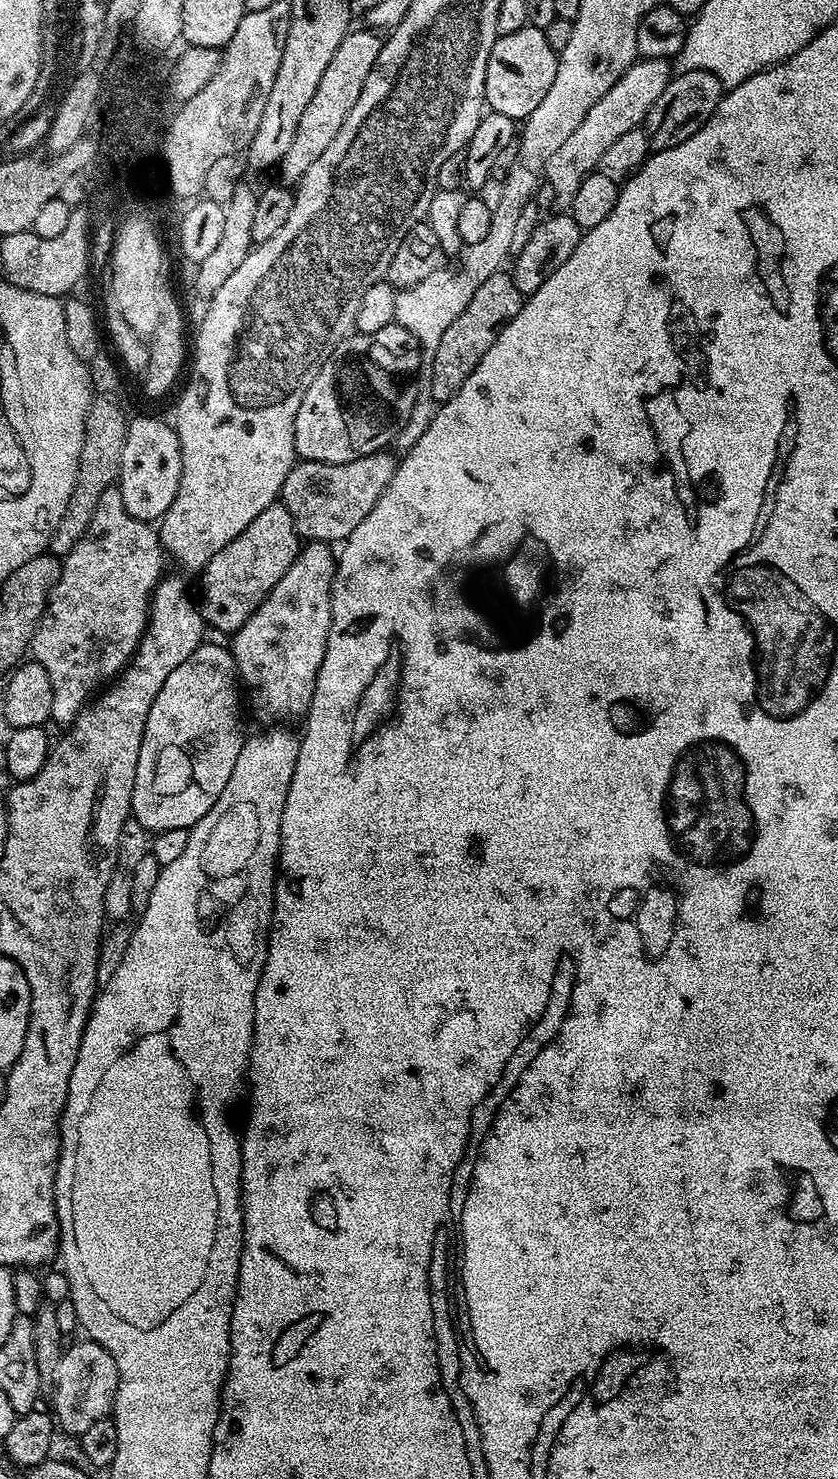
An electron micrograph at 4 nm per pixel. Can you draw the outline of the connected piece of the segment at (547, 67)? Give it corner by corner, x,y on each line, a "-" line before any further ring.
529,26
514,30
514,34
497,35
486,62
484,98
487,107
498,114
506,114
506,118
517,122
527,120
530,114
534,114
538,102
546,98
546,90
550,90
556,77
557,63
558,54
550,42
546,42
542,28

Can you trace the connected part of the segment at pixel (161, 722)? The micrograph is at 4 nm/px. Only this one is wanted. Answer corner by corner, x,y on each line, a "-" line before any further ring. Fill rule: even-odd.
211,642
200,644
198,650
194,650
194,654
190,654
190,658
186,658
186,662
182,662
182,666
178,666
170,673
170,678
166,678
162,690
158,690
158,694
154,698
154,706
150,706
150,714
146,718
146,730
142,734
142,750
138,750
138,774
134,778
134,794
132,795
132,816
149,834
178,830
179,828
192,829
207,814
210,806
214,806
214,802
218,802
222,790
226,790
226,782
230,782
230,774
234,774
238,754
246,739
246,732
240,729
239,691
241,692
238,687
238,673
231,651
225,645
223,648
222,645
211,644

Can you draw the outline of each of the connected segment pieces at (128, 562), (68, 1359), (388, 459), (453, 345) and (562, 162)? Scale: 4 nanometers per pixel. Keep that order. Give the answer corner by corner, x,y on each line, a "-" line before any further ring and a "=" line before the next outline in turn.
119,487
108,488
106,494
102,494
102,498
98,498
98,510
94,510
94,518
90,518
90,526
86,530
86,534
82,534
82,538
74,546
74,550
70,550
70,554
63,557
60,565
60,577
52,587
52,591
48,593
48,607
44,610
44,616
40,620
40,627
37,628
36,633
32,636
31,659
40,664
46,670
46,674
50,674
50,687
54,690
52,720
55,723
64,724
63,726
71,725
78,713
93,699
94,693
103,689
109,681
119,676
127,668
129,660
132,659
136,652
137,644
144,636
144,629
148,627
148,613
152,607
152,593
155,592
157,584
160,583
165,575
164,560
166,561
166,553
164,547
160,544
159,531
149,521
139,520
130,515
126,510
126,502
122,502
=
81,1338
77,1344
69,1343
62,1354
62,1362
58,1362
56,1383
50,1388
50,1408
59,1431
69,1432
72,1438
78,1438
86,1434
94,1422
109,1419
119,1381
118,1366
114,1366
114,1358
110,1358
101,1344
87,1338
=
381,450
341,464
313,460
300,460
293,464
290,474
286,474
286,482
282,482
279,499
286,510
290,510
298,535
308,542
347,540
348,535
358,527
358,522
374,510
374,502
382,498
382,490
386,490
390,478
394,478
398,460
390,453
=
501,270
490,274
478,290
474,290
474,298
470,298
470,306
446,326
446,334
442,334
442,342
431,353
432,356
432,377
428,380
428,388
431,399
436,402
448,400
470,378
474,366
482,362
482,354
494,346
494,338
507,324
522,310
526,297
520,293
518,286
514,286
511,275
507,271
=
637,59
635,64
625,70
622,78
618,78
618,82
614,82
614,86
610,86
610,90
606,90
606,94
602,94
594,106
590,106
590,114
582,118
578,130
566,138
562,150
558,150
558,154
548,160
543,170
547,183
554,186
557,197
572,201
574,194
578,194
578,186
582,186
589,172
599,169
602,154
606,154
609,146
619,136
626,134
626,130
634,130
647,121
648,111
654,102
658,102
662,90
666,90
673,75
674,68
669,61

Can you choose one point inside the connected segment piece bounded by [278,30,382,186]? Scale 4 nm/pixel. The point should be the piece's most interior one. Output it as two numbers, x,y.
342,81

